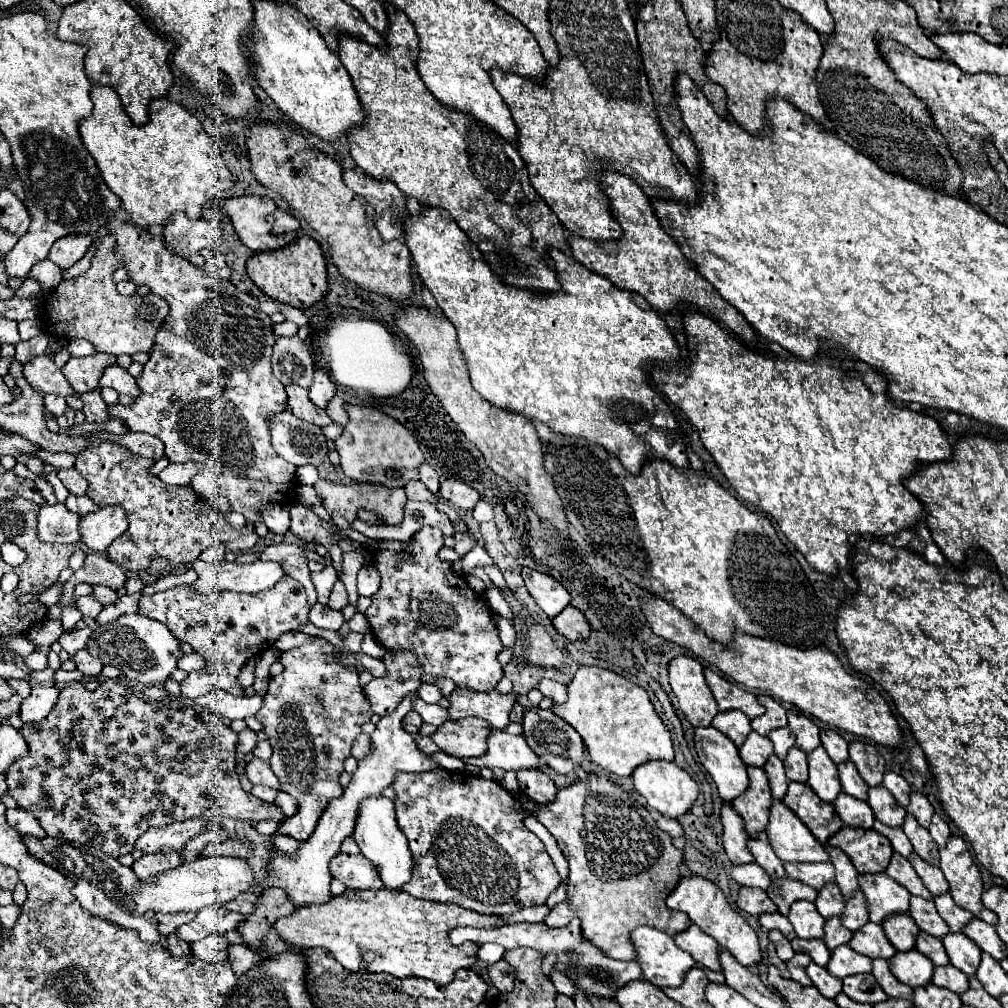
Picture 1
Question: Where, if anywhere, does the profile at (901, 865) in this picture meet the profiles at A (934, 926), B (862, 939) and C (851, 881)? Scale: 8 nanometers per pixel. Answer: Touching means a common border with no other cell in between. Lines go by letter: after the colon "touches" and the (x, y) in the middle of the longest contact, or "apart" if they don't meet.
A: touches (921, 897)
B: apart
C: apart

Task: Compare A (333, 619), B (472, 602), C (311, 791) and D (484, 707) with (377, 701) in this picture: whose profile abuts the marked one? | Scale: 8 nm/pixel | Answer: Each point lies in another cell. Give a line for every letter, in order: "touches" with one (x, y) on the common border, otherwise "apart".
A: apart
B: touches (420, 668)
C: touches (368, 700)
D: apart

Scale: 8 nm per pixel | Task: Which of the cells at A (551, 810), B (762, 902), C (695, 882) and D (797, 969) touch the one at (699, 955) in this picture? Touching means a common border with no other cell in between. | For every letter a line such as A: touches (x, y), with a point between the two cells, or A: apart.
A: touches (682, 931)
B: apart
C: touches (708, 934)
D: apart

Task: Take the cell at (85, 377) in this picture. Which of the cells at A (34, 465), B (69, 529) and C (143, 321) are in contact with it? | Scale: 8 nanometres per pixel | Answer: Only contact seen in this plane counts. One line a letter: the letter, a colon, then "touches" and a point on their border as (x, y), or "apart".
A: apart
B: apart
C: touches (107, 353)

